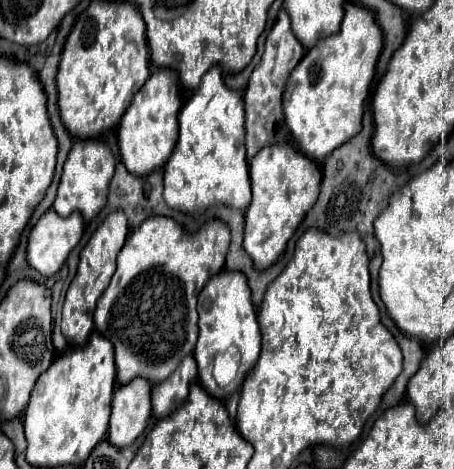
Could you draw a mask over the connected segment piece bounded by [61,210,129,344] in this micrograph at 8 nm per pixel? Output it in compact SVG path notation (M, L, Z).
M115 210L113 214L109 214L103 220L103 224L89 238L87 246L81 250L79 268L77 268L77 274L75 274L69 290L67 290L65 304L63 304L61 328L63 328L63 336L69 342L83 344L91 336L91 332L93 332L93 312L95 312L95 304L97 304L99 296L103 294L103 290L107 288L107 282L111 280L111 276L115 272L117 254L121 252L121 248L125 244L127 234L129 234L129 226L127 226L125 214L123 214L123 210Z

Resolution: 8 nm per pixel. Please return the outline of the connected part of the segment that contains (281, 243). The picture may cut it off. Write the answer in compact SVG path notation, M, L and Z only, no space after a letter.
M275 144L263 148L251 162L249 162L249 176L253 186L253 200L245 214L245 240L243 250L249 254L257 270L269 268L285 250L289 238L305 218L307 210L315 204L315 198L319 196L319 184L321 184L321 172L313 160L309 160L305 154L299 154L299 150L293 144Z

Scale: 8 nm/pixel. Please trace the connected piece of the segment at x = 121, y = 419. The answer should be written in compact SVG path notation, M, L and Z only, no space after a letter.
M133 378L127 386L113 392L113 410L109 420L109 442L117 448L133 444L151 418L151 382Z

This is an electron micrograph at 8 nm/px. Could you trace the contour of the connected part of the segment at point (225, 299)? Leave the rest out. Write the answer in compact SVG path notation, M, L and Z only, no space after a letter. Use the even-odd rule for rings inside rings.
M233 270L215 274L215 278L211 278L211 282L207 282L207 286L203 288L203 294L199 294L197 312L199 312L199 340L197 340L193 356L195 356L197 368L199 368L199 382L211 396L223 400L243 384L245 374L257 362L259 350L261 350L261 334L259 334L259 326L257 326L257 314L255 314L253 302L251 302L251 290L247 286L245 274L233 272ZM229 348L235 348L237 354L241 354L241 364L239 364L237 378L227 388L221 388L213 380L213 374L211 374L213 358L215 358L215 354L227 352Z

